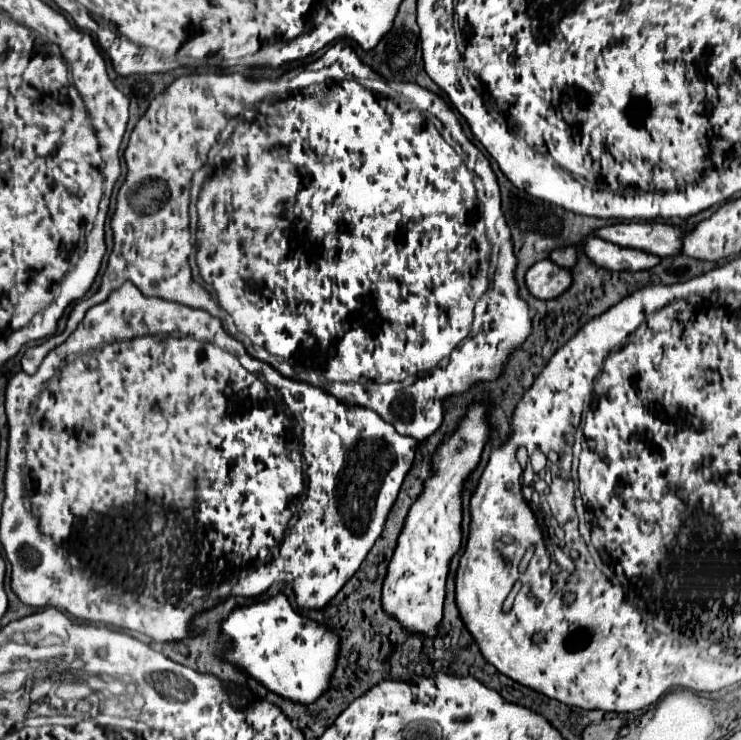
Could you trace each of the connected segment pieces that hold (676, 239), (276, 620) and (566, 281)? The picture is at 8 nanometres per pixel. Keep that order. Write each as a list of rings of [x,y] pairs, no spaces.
[[[614,223],[594,231],[596,237],[628,249],[640,249],[658,257],[680,255],[682,231],[662,223]]]
[[[284,595],[234,609],[222,623],[222,631],[234,643],[226,653],[226,661],[242,667],[268,691],[308,705],[328,689],[328,681],[336,667],[334,659],[338,657],[338,635],[328,627],[316,625],[314,621],[298,615]]]
[[[542,259],[542,263],[534,263],[530,271],[524,275],[524,283],[530,295],[538,299],[554,299],[566,291],[572,283],[572,275],[568,269],[558,267],[550,259]]]

